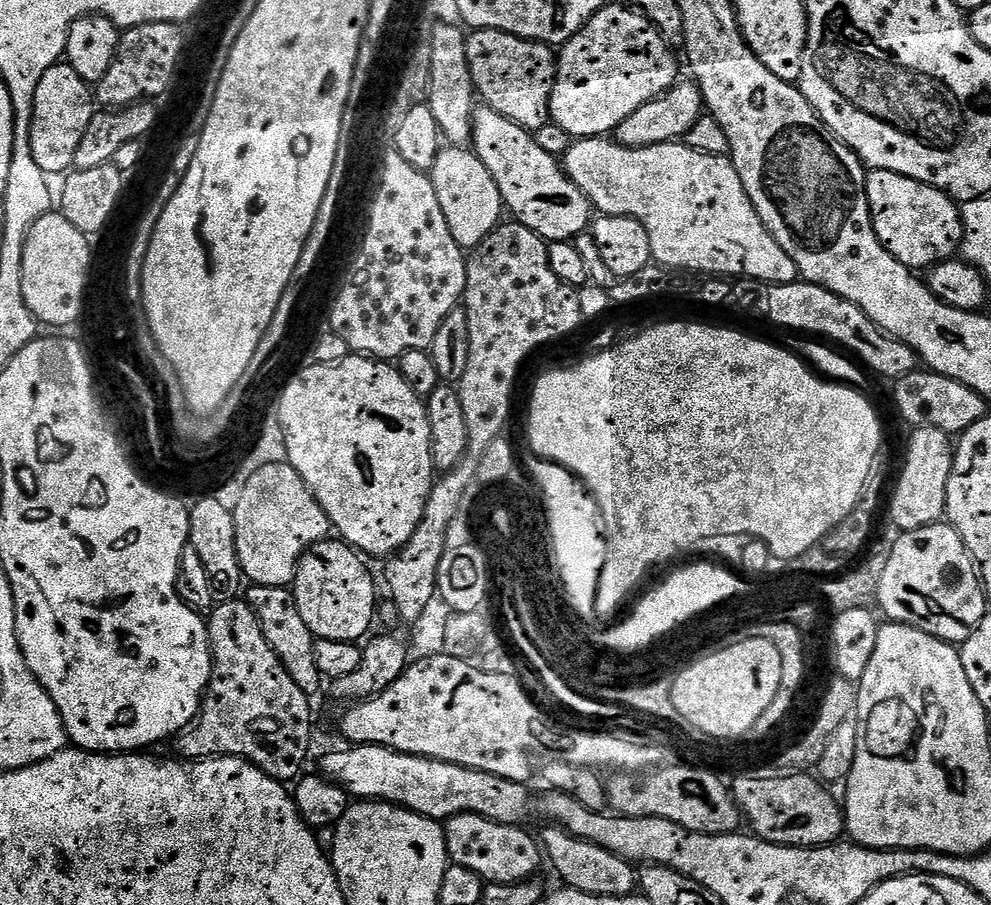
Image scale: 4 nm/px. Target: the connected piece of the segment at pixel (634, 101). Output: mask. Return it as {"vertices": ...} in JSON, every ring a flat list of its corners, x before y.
{"vertices":[[610,2,602,10,598,10,598,14,594,14,594,18,590,18,590,22,586,22,582,26,582,30,578,30,578,34,574,34,574,38,562,45,558,52,556,62,556,81,554,82,554,90,550,98,550,120,551,123,562,126,562,130,566,130,574,138,604,138,609,134,615,133,619,124,626,122,626,118,630,118,630,114,634,114,634,110,642,110,642,106,646,106,646,102,650,102,654,98,663,96,664,93,676,85,680,72,680,68,676,65,677,53,662,38,662,34,647,20,640,12,631,6,616,4]]}

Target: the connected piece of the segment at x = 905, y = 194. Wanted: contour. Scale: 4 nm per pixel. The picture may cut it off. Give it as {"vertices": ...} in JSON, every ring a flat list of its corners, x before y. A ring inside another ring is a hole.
{"vertices":[[871,170,865,175,866,198,872,211,872,225,880,239,880,245,898,262,913,270,927,270,944,260,953,259,955,250,964,243,964,223,960,217,957,201,945,192,939,192,934,186,894,174,890,170]]}

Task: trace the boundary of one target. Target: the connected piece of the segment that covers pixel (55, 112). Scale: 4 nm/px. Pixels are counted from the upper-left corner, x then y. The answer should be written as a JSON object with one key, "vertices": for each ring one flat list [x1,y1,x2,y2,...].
{"vertices":[[67,62,50,66,34,90,34,118,30,122,30,150,34,153,34,162,42,166,49,177,56,178,67,173,74,165,74,154,98,111,93,89,78,78,78,73]]}

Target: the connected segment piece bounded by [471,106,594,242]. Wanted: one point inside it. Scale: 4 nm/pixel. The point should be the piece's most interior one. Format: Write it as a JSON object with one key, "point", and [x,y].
{"point":[534,184]}

